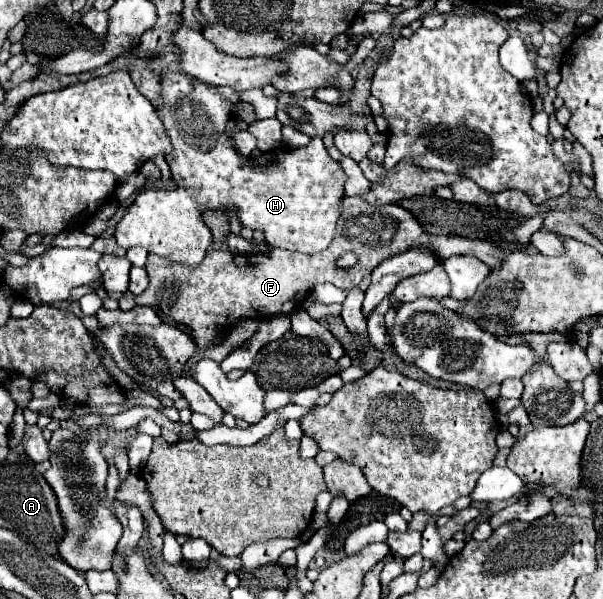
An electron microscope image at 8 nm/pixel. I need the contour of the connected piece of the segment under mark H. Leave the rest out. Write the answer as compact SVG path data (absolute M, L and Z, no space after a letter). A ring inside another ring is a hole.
M169 72L161 80L161 96L163 104L157 110L171 140L171 152L165 156L165 160L171 166L177 188L175 190L149 188L137 194L137 198L119 220L115 230L115 240L121 248L129 250L133 246L141 246L147 248L147 252L159 254L171 262L197 266L207 254L209 244L213 242L211 230L203 222L203 212L205 210L227 212L231 208L237 212L237 218L245 228L261 230L271 246L297 250L303 254L315 254L331 244L331 240L335 238L337 220L341 216L341 200L345 198L343 186L347 182L347 174L343 172L341 164L327 154L327 148L323 146L321 138L313 138L307 146L299 148L280 148L263 152L259 157L241 156L237 154L229 136L225 134L225 124L231 112L227 108L227 100L223 100L215 88L199 82L197 78Z

